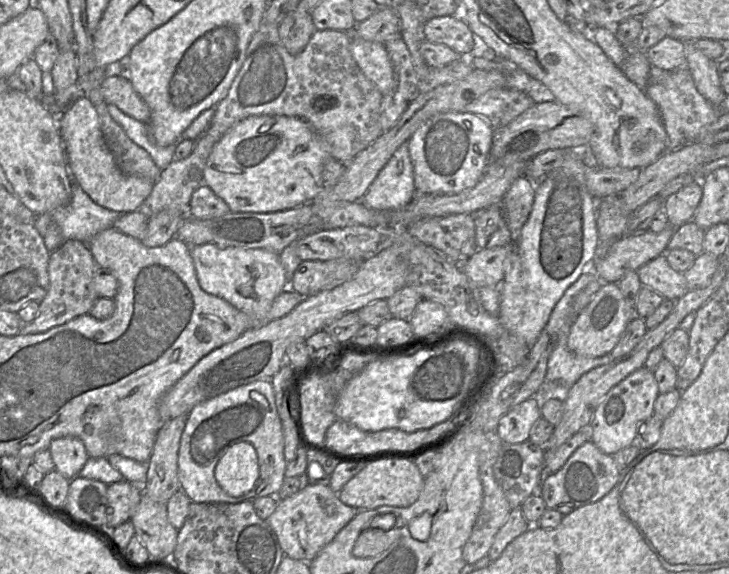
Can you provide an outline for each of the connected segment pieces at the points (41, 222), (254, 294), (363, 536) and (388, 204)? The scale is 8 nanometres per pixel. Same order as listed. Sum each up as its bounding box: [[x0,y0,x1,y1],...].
[[34,177,123,244],[190,244,289,317],[352,527,399,558],[361,142,416,211]]

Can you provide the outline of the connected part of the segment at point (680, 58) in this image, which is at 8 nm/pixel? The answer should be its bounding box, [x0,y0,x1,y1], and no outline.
[646,37,687,71]

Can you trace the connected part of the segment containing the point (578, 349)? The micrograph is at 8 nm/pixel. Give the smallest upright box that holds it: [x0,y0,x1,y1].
[568,283,636,357]

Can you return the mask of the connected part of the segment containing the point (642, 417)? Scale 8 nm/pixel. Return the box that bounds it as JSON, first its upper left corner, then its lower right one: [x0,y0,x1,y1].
[589,367,659,455]

